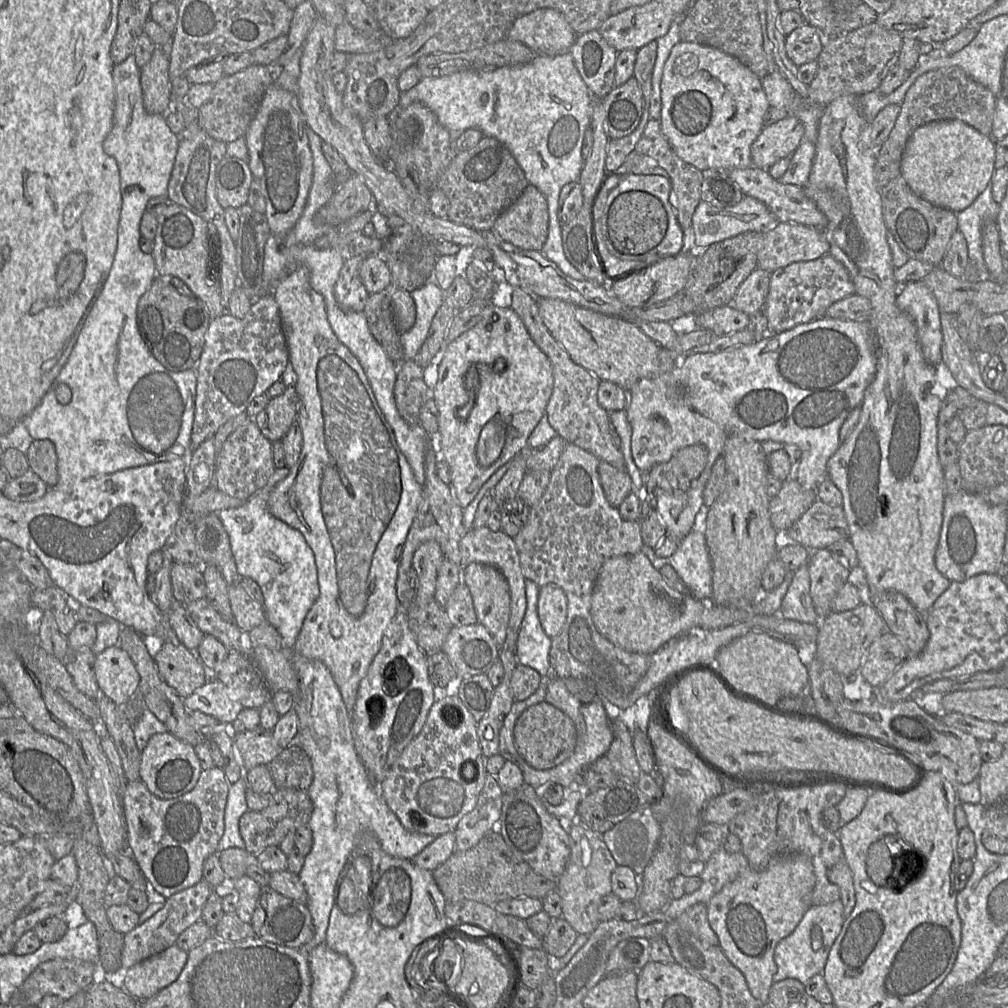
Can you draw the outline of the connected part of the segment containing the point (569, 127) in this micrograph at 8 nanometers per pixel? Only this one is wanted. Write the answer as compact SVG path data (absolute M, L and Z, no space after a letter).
M569 52L555 56L536 55L532 61L522 65L504 66L493 70L467 70L441 77L424 77L410 90L401 92L399 108L402 110L415 102L426 106L436 115L439 123L448 130L452 143L455 143L466 130L477 128L484 136L494 137L506 145L529 184L536 186L547 200L548 235L541 252L566 275L576 280L584 280L584 275L564 254L562 229L558 220L560 191L565 184L578 181L584 164L581 156L582 143L592 113L592 93L582 80L572 55Z

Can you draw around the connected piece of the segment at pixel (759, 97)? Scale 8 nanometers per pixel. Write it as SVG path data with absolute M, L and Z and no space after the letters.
M680 41L672 48L661 80L660 128L683 161L701 172L751 167L750 148L764 128L764 116L769 109L761 79L737 58L720 49L693 42Z

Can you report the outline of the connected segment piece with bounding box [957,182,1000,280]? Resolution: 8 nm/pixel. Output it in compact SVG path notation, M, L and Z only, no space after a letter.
M990 182L971 206L957 213L958 230L967 243L969 263L977 270L980 280L992 279L983 257L982 225L986 220L996 221L999 210Z

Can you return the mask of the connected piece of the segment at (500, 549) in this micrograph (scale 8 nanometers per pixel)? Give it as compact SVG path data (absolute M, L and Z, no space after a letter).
M487 526L469 529L460 541L459 549L461 553L461 569L466 568L473 562L489 564L499 569L506 578L510 589L511 604L510 618L504 644L507 644L509 648L516 650L519 630L525 615L527 601L525 591L526 579L522 572L518 550L513 538L502 531L493 532Z

